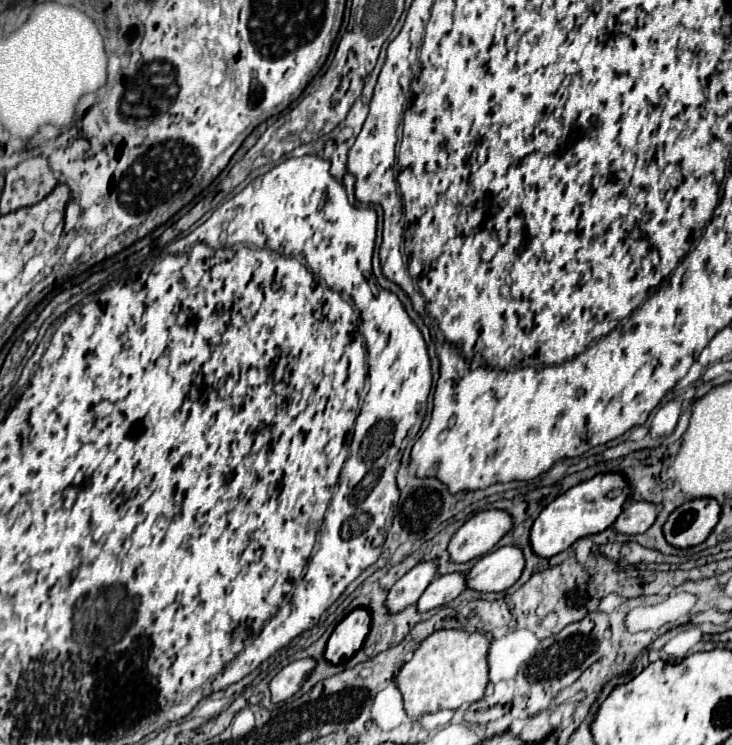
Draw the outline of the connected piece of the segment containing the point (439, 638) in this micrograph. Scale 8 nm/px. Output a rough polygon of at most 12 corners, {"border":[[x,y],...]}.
{"border":[[432,632],[396,674],[410,718],[484,696],[484,634]]}

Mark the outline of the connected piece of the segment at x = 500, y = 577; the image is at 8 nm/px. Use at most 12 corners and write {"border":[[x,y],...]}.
{"border":[[518,546],[480,558],[468,572],[478,592],[504,592],[526,566]]}

